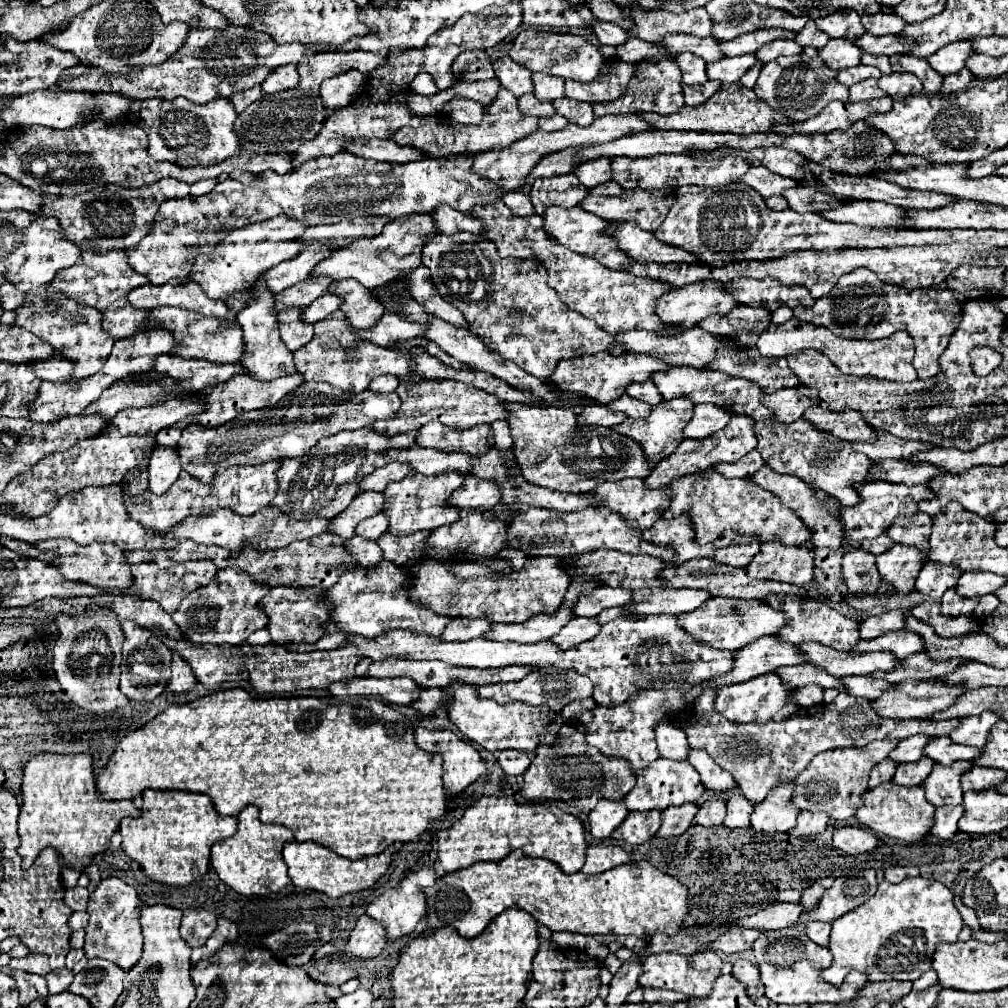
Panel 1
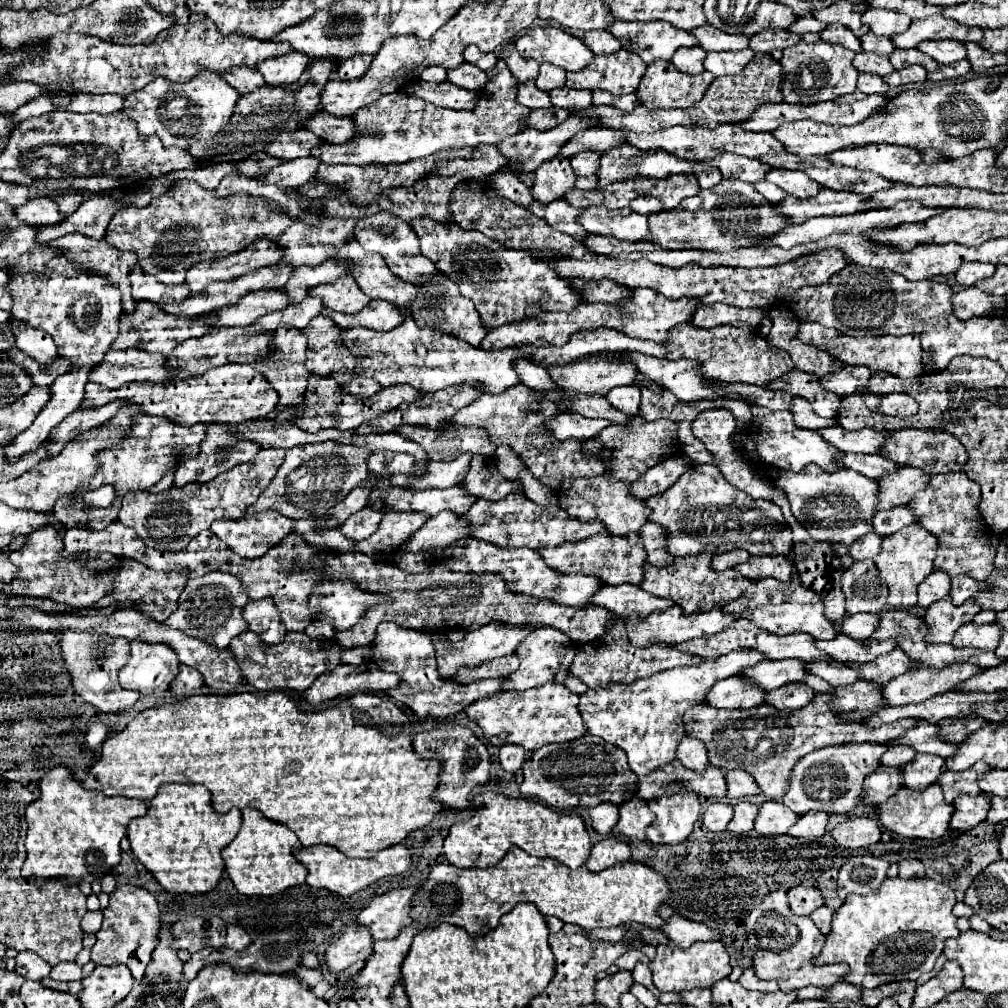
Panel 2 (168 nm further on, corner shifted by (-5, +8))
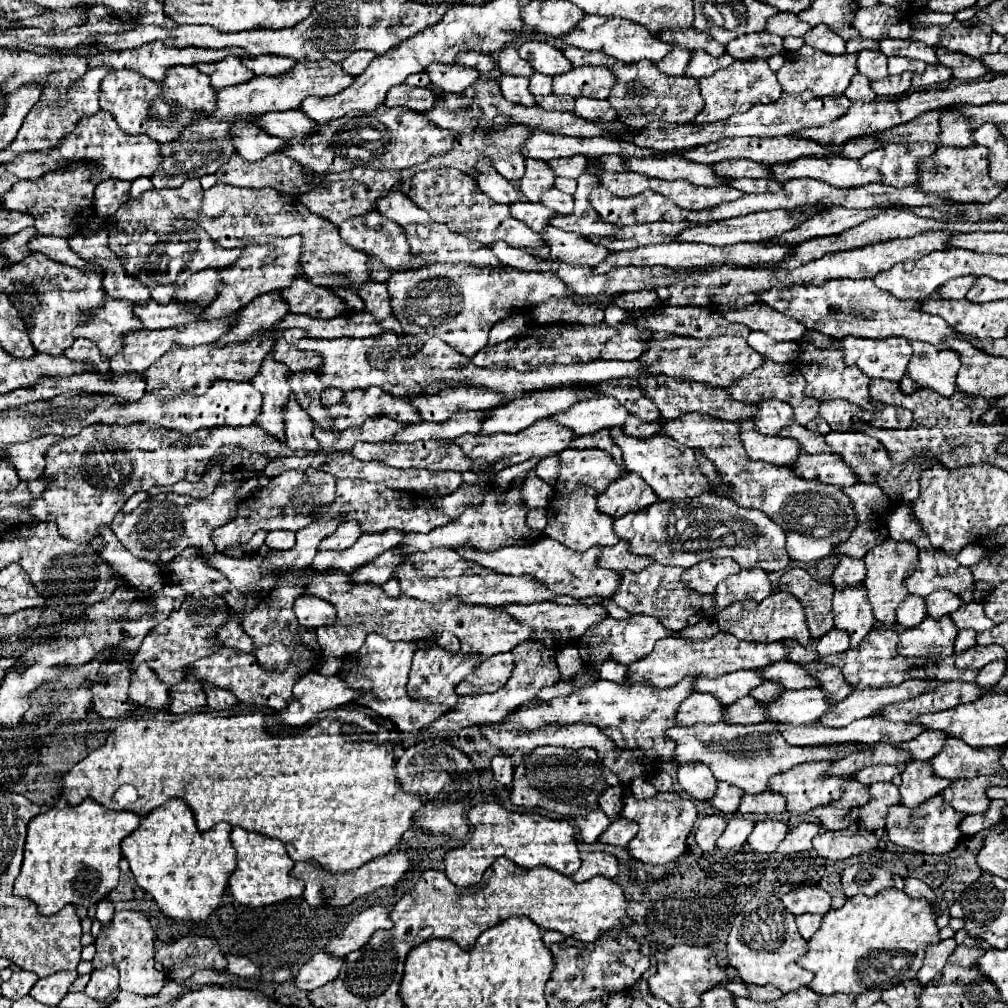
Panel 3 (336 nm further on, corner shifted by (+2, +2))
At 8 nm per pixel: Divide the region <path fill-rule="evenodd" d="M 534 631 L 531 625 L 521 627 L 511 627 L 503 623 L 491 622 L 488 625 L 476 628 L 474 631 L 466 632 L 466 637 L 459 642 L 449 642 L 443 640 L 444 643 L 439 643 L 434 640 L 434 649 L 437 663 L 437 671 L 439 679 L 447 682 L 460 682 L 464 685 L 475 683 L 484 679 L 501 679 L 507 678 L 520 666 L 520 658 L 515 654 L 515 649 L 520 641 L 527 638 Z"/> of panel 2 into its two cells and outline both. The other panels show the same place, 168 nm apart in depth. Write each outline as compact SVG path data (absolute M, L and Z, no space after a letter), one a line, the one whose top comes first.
M491 622L488 625L476 628L474 631L466 632L466 637L459 642L443 640L444 643L439 643L438 640L434 640L433 644L439 679L455 682L463 668L476 668L483 663L492 661L492 659L515 653L515 649L520 641L527 638L532 631L534 631L534 627L531 625L511 627L503 623Z
M515 653L504 655L481 664L476 668L463 668L456 681L464 685L484 679L507 678L520 666L520 658Z

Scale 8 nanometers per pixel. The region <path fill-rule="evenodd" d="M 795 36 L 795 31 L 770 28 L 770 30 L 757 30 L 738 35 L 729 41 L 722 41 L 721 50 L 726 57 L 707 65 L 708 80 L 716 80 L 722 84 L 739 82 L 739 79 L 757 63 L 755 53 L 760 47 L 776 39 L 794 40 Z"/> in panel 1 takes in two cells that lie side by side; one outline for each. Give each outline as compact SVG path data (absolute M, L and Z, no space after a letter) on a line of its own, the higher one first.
M770 28L770 30L757 30L743 35L738 35L729 41L722 41L721 50L727 57L745 55L747 53L755 54L760 47L775 41L776 39L794 40L795 31L779 30Z
M753 53L723 57L720 61L707 65L708 80L716 80L722 84L739 82L739 79L757 63L757 60L757 55Z

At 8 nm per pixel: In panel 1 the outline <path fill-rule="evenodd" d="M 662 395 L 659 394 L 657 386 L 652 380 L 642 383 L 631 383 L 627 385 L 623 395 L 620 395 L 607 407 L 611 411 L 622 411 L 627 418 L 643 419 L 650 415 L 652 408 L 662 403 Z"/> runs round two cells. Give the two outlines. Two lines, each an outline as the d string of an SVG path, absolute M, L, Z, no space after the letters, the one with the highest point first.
M652 380L644 382L644 384L631 383L627 385L624 394L643 400L643 402L647 402L648 406L652 406L652 408L658 406L663 400L662 395L657 390L657 386L652 384Z
M627 394L620 395L611 403L608 403L607 407L611 411L622 411L623 414L627 414L627 418L643 419L650 415L652 406L648 406L647 402L630 397Z

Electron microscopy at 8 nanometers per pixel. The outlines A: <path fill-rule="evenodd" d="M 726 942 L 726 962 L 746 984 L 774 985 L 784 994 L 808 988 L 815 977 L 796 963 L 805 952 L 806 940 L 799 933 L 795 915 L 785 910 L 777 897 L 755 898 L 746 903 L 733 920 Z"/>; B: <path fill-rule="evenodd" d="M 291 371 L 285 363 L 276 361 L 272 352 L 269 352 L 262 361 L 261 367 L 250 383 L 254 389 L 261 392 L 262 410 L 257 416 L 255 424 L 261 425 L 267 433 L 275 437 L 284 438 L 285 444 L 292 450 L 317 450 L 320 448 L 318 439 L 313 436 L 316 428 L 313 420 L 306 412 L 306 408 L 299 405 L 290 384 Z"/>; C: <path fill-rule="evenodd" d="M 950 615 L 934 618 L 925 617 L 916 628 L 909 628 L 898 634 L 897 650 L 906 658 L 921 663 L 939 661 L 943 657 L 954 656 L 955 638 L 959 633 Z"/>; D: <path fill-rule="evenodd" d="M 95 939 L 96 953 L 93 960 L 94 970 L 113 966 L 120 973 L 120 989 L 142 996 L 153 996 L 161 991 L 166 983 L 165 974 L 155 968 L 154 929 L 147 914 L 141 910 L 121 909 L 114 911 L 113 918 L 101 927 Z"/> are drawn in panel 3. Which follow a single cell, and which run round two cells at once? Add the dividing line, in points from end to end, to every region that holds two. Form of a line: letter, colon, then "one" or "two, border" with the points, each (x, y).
A: one
B: two, border (292, 392), (281, 407), (284, 437)
C: one
D: one

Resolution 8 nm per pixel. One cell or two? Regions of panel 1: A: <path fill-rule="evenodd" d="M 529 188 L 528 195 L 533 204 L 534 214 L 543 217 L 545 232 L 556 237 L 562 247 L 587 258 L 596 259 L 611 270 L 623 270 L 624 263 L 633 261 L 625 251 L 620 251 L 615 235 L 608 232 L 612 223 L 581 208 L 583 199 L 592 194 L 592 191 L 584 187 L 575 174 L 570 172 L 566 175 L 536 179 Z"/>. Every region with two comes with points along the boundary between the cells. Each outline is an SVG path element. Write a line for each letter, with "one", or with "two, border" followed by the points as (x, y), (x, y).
A: two, border (579, 206), (565, 207), (552, 205), (548, 206), (542, 215)

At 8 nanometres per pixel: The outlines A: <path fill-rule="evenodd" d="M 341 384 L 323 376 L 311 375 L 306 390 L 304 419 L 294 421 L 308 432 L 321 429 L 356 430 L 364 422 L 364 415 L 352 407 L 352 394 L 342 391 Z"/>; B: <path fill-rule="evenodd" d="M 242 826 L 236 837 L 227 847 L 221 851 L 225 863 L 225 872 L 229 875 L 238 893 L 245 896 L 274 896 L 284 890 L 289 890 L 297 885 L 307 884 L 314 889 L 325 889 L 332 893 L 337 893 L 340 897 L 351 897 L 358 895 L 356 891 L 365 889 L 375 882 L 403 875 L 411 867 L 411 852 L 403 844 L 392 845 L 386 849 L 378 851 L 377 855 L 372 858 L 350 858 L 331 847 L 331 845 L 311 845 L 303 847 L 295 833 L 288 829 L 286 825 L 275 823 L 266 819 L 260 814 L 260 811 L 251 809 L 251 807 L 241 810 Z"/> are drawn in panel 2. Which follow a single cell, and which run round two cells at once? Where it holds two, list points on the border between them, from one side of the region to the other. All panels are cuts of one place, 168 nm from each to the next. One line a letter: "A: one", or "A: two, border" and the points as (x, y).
A: one
B: two, border (303, 847), (294, 856), (307, 870), (305, 878), (307, 883)

